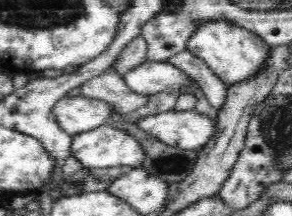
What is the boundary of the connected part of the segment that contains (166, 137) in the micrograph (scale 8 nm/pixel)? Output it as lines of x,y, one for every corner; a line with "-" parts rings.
172,108
142,118
138,126
170,146
200,151
214,139
218,131
218,117
204,114
195,108

